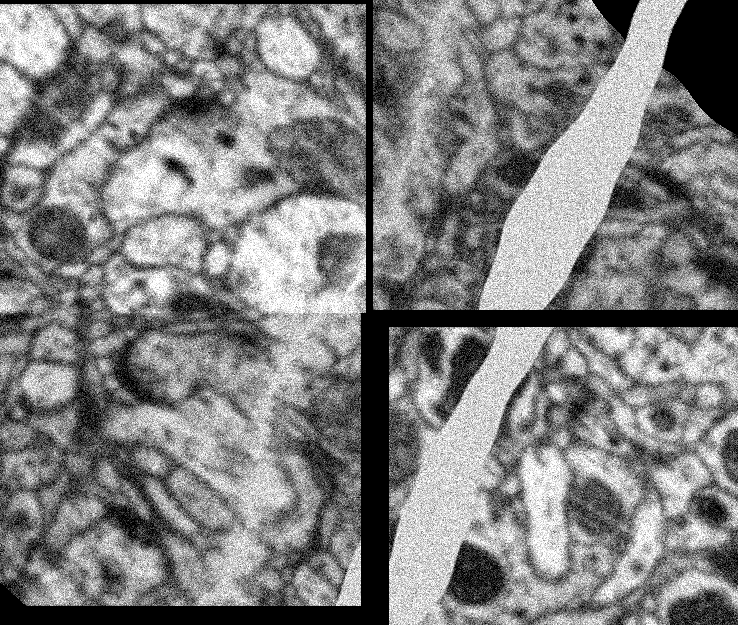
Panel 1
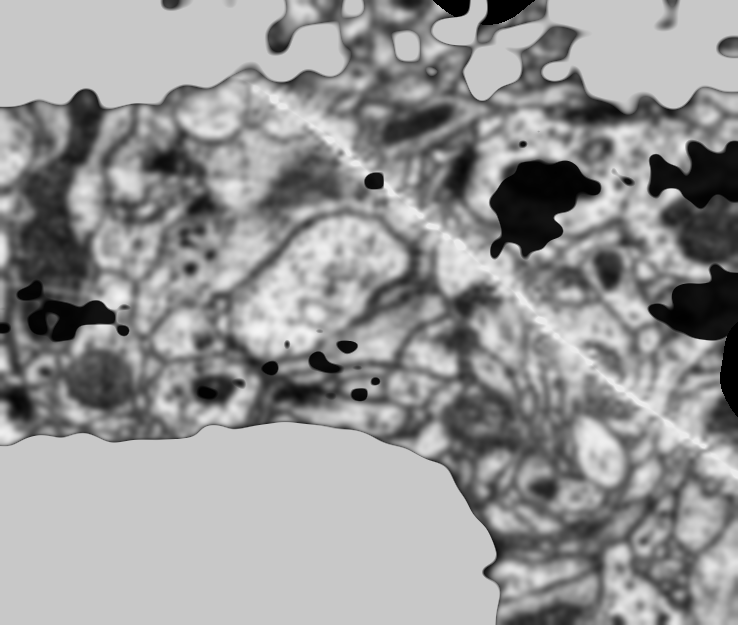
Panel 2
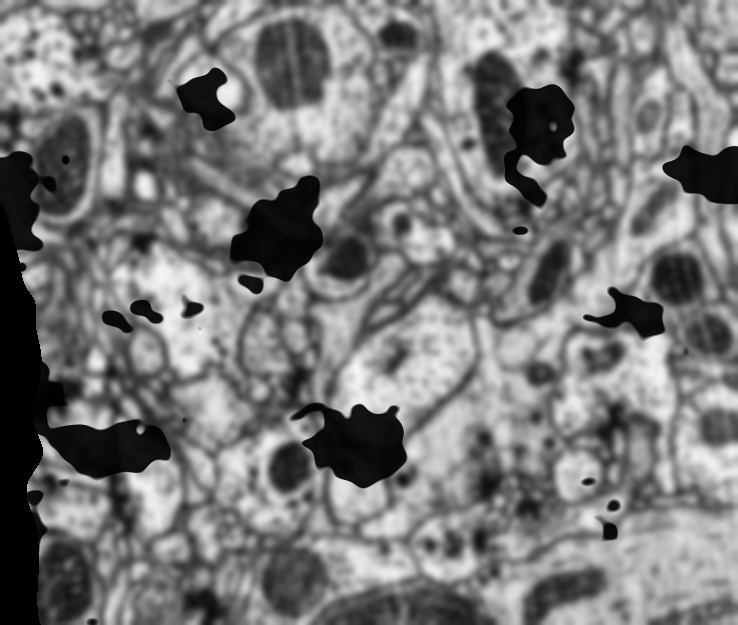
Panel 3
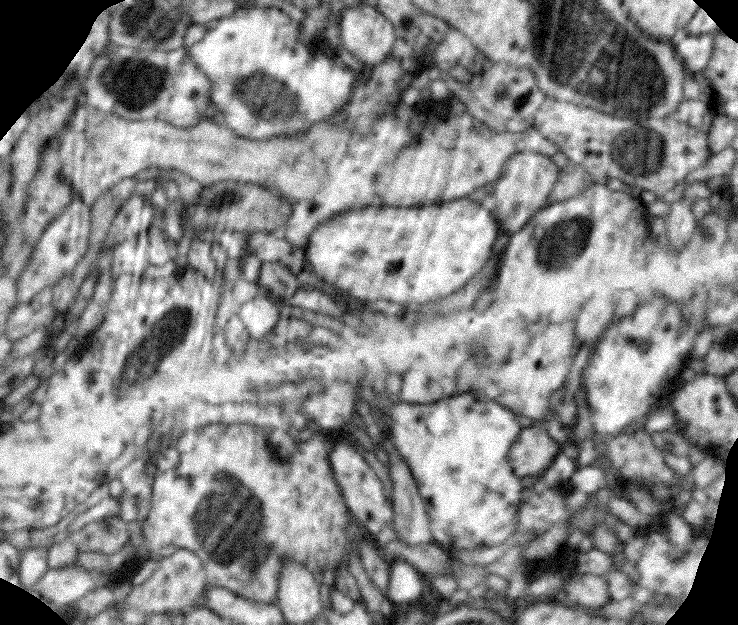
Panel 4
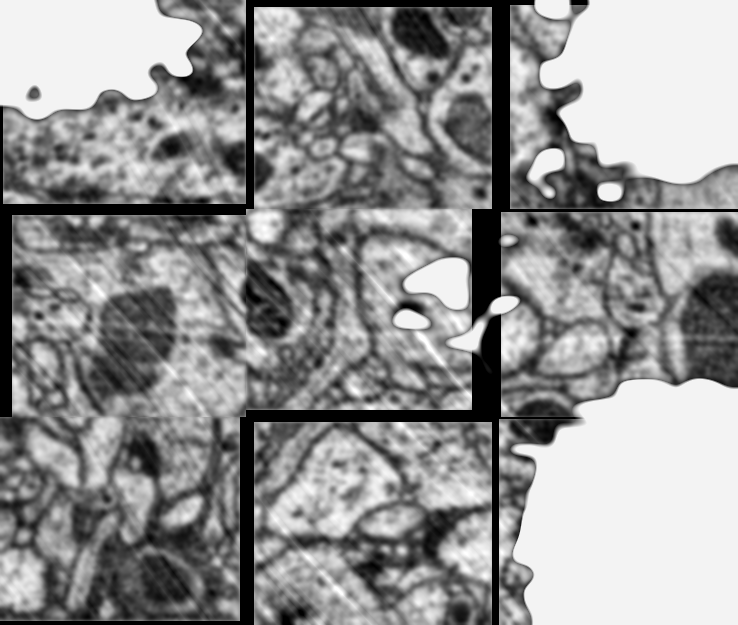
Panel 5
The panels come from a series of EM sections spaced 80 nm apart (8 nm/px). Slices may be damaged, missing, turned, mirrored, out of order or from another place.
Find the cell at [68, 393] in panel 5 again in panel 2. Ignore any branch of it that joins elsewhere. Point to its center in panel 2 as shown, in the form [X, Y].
[679, 354]

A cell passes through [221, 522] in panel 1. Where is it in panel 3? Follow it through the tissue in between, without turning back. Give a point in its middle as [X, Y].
[146, 355]

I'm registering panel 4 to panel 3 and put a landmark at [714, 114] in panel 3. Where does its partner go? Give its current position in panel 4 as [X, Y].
[11, 192]

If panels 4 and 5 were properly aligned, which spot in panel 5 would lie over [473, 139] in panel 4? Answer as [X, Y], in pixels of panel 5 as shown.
[587, 291]

